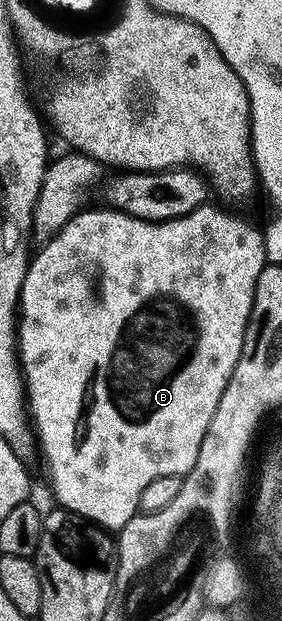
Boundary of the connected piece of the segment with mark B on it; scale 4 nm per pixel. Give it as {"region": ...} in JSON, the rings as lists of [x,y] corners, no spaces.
{"region":[[[215,203],[203,204],[198,210],[186,214],[182,218],[173,220],[163,220],[155,224],[149,220],[139,220],[125,212],[117,212],[114,208],[99,206],[100,208],[89,207],[81,210],[72,217],[66,226],[53,238],[43,245],[40,253],[31,257],[28,265],[28,273],[22,282],[20,291],[20,306],[18,309],[18,355],[20,367],[26,377],[26,403],[30,409],[30,419],[34,425],[34,435],[38,441],[39,451],[44,452],[44,460],[48,463],[48,472],[52,475],[52,492],[56,495],[56,500],[64,508],[69,508],[72,512],[77,512],[80,516],[85,516],[88,520],[100,524],[104,530],[119,530],[130,522],[140,512],[140,499],[142,490],[154,482],[154,478],[166,478],[167,476],[187,476],[188,472],[196,465],[198,450],[202,446],[202,438],[206,438],[206,426],[210,426],[210,418],[214,418],[214,410],[218,410],[218,398],[222,398],[222,390],[226,390],[226,382],[238,362],[238,354],[242,354],[242,342],[246,334],[246,326],[250,318],[250,310],[254,306],[254,286],[258,282],[258,274],[262,274],[266,263],[264,258],[264,233],[259,227],[255,228],[252,224],[247,224],[240,216],[231,216],[224,208],[215,208]]]}

